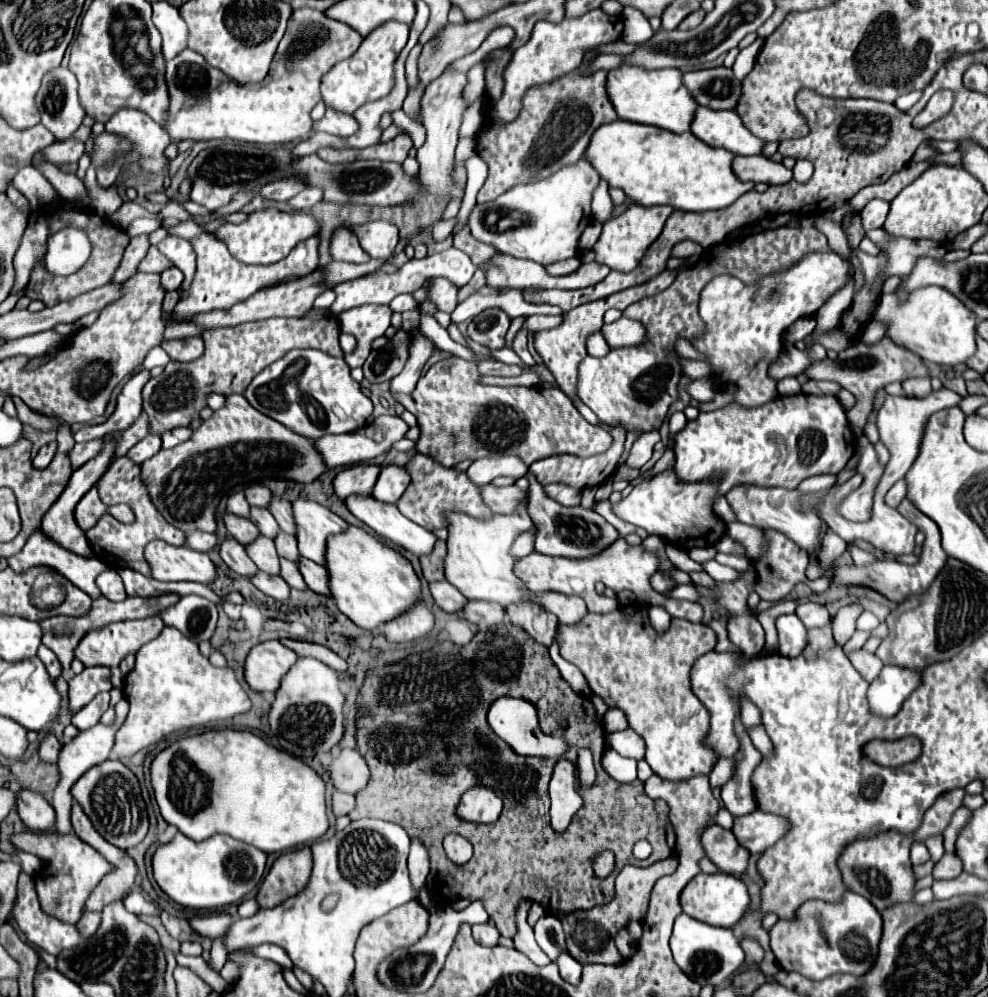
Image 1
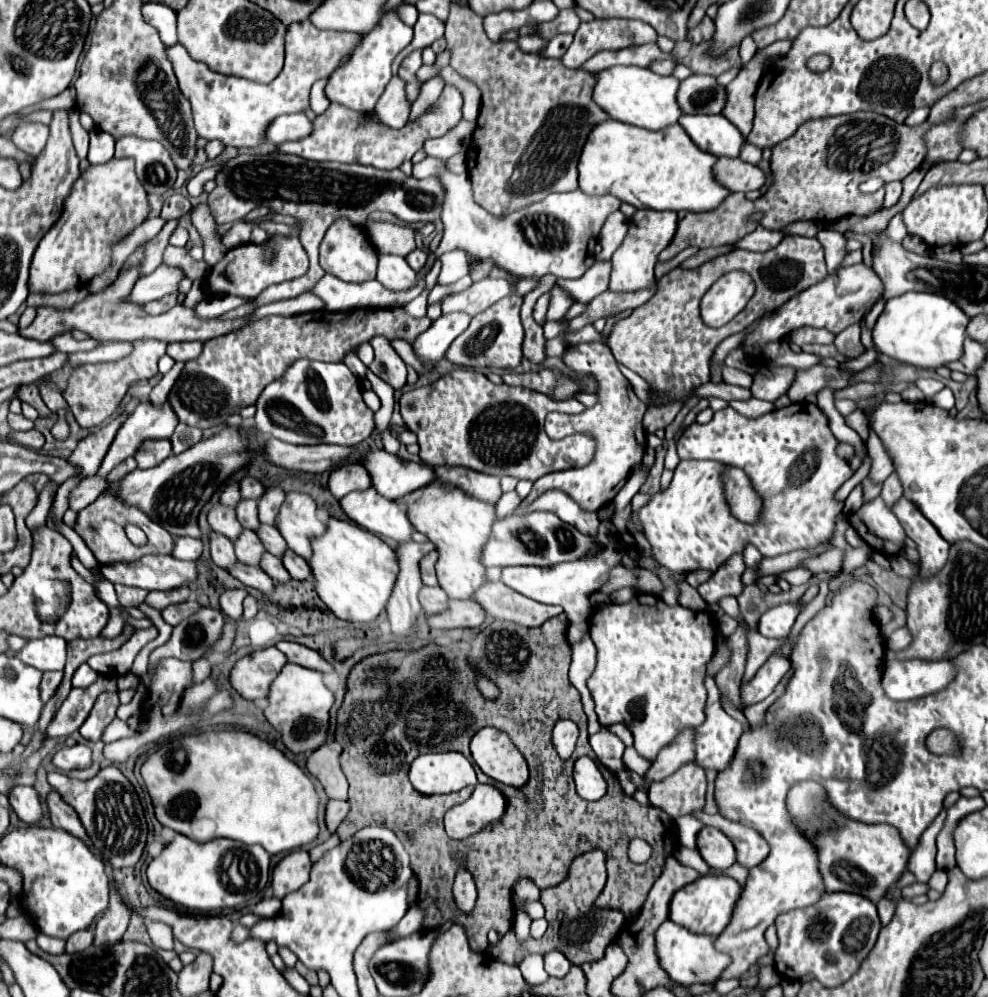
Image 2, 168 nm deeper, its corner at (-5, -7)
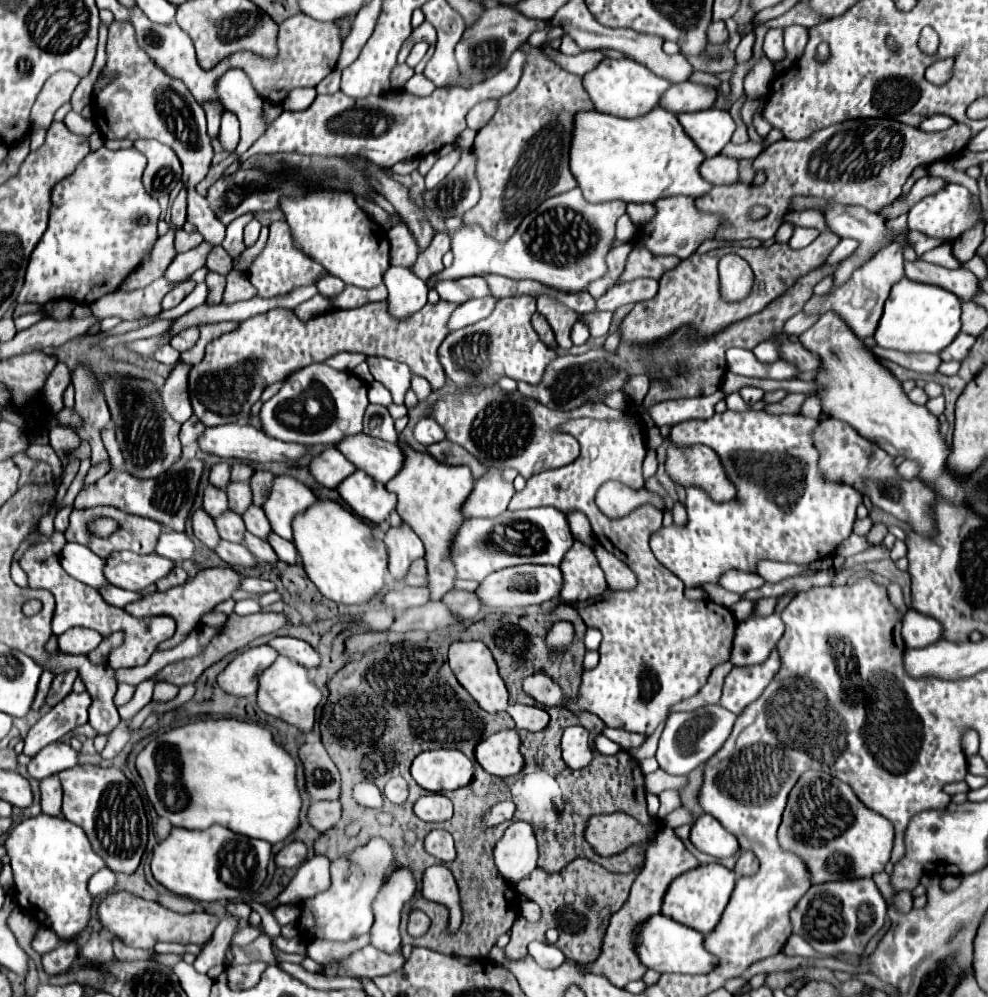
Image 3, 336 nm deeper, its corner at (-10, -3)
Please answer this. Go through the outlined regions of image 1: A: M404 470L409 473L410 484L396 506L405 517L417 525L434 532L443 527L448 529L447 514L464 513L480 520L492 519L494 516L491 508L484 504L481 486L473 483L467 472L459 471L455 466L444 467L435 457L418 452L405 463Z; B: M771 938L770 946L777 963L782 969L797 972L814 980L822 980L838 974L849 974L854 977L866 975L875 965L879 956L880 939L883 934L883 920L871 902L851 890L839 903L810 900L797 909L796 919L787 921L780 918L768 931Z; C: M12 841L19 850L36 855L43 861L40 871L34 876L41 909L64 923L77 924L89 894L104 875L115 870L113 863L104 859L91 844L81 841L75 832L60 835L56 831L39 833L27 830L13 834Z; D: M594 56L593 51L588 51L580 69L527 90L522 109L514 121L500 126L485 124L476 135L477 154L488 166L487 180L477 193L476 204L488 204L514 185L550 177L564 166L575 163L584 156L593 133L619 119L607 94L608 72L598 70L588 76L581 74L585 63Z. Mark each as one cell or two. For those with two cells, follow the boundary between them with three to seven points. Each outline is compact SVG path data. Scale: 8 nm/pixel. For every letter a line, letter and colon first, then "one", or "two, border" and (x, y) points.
A: one
B: one
C: one
D: one

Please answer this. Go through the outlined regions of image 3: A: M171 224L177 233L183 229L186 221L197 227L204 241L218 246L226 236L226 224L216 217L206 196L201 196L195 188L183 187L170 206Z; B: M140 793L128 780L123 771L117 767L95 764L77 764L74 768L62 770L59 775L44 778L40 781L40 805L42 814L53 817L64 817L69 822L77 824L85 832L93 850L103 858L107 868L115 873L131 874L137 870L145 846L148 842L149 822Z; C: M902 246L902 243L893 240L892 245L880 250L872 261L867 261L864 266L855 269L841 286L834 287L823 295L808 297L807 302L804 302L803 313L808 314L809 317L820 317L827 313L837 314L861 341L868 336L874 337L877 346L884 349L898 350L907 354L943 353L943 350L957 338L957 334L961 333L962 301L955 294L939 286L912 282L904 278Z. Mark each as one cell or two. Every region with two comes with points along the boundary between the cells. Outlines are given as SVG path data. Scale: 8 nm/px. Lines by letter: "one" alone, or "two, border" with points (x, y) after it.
A: two, border (187, 189), (186, 217), (188, 220)
B: two, border (58, 775), (61, 785), (61, 813), (63, 816)
C: two, border (903, 278), (890, 289), (874, 330), (874, 336)

